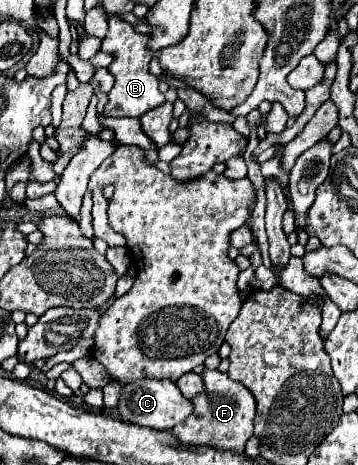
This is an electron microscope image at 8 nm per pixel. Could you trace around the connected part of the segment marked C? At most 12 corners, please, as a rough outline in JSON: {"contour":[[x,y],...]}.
{"contour":[[175,382],[123,386],[117,410],[131,424],[173,430],[193,412]]}

